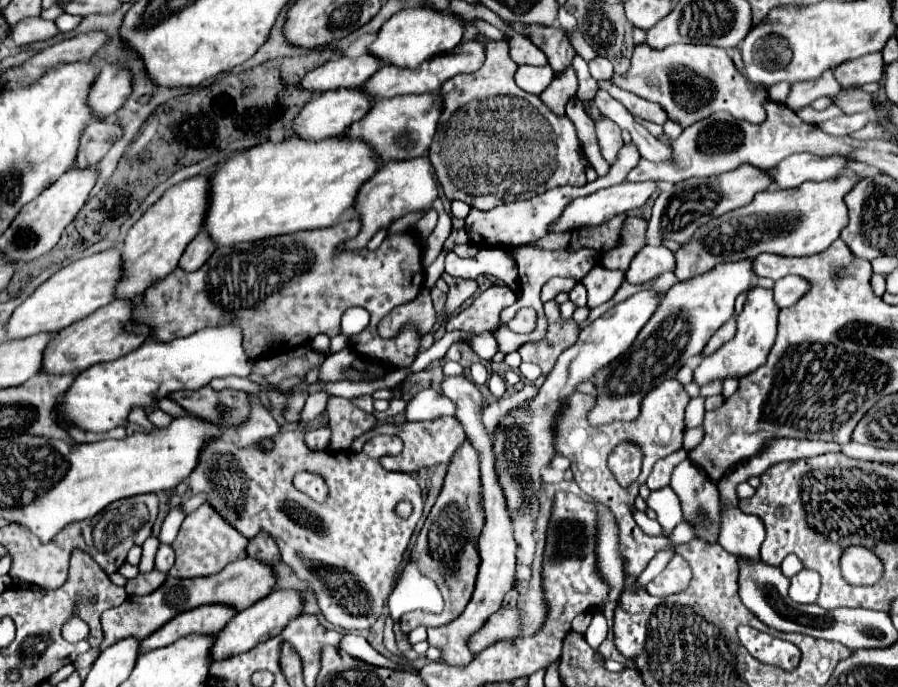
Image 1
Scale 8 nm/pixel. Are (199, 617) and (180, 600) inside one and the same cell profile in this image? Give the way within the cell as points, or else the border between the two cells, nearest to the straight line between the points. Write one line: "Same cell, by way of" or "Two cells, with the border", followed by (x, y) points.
Two cells, with the border (140, 642), (149, 637), (151, 633), (157, 631), (157, 629), (163, 627), (173, 617), (185, 611), (193, 610), (195, 607), (226, 605), (236, 612)

